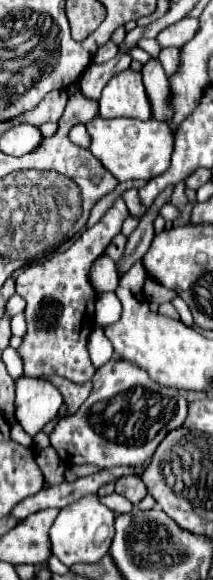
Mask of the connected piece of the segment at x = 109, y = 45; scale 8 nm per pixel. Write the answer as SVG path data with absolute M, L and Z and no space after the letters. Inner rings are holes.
M110 40L98 49L97 53L93 57L93 61L97 64L105 63L116 57L118 52L118 46Z

